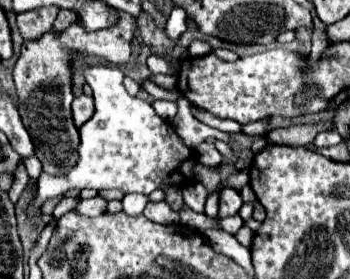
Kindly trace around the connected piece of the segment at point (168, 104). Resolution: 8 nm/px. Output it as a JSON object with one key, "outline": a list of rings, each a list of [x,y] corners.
{"outline":[[[154,101],[152,103],[152,107],[156,109],[156,113],[164,119],[164,121],[172,121],[174,119],[174,115],[176,115],[176,103],[172,103],[172,101]]]}

